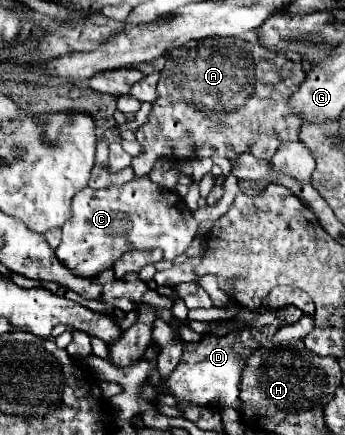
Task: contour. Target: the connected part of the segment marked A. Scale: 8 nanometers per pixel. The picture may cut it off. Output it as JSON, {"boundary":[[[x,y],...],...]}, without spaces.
{"boundary":[[[208,37],[190,41],[168,53],[168,61],[160,73],[158,99],[148,115],[148,121],[136,131],[136,139],[142,145],[142,155],[132,159],[136,175],[148,175],[158,157],[170,159],[202,159],[202,157],[226,157],[234,159],[240,153],[252,153],[258,159],[272,159],[282,141],[299,140],[302,117],[290,107],[290,97],[300,89],[306,77],[300,61],[272,61],[264,57],[252,57],[230,51],[230,39]]]}

